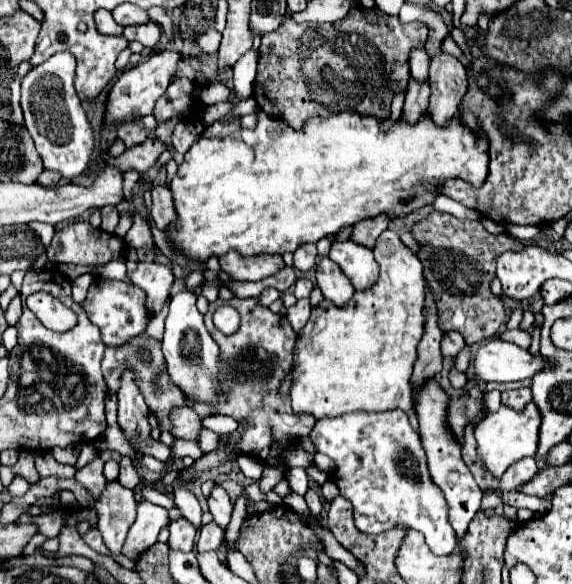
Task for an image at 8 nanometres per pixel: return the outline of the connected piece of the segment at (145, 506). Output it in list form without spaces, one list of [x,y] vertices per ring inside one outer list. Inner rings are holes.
[[[148,500],[138,502],[138,518],[130,526],[122,554],[130,560],[138,560],[150,546],[156,544],[160,530],[168,524],[168,510]]]

